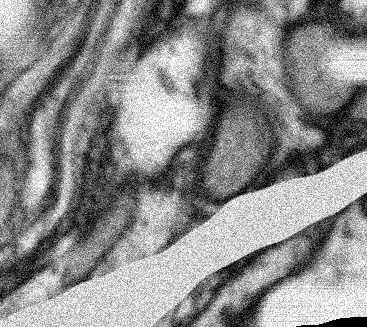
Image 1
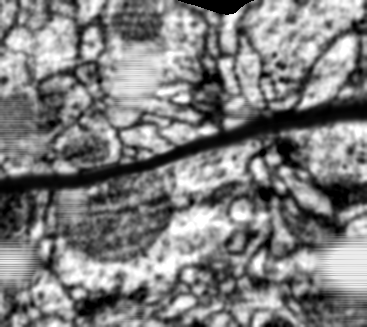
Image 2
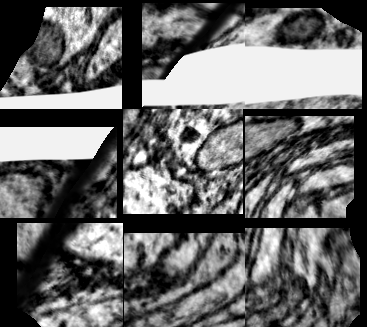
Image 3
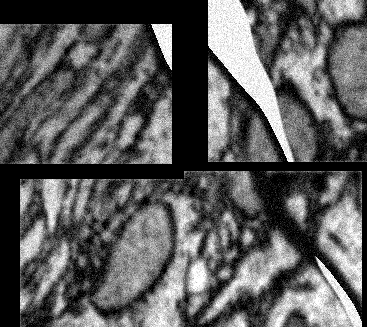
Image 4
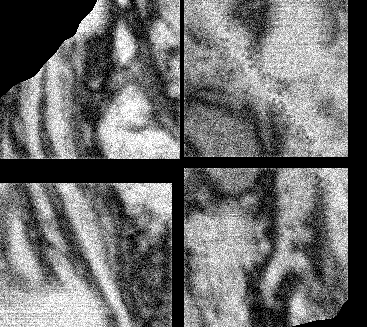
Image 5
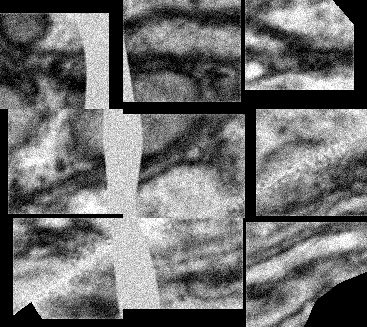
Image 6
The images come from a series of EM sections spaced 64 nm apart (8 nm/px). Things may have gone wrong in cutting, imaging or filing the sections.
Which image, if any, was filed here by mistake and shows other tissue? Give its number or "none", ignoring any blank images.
2

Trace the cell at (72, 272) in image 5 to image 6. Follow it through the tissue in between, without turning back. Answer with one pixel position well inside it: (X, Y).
(344, 242)

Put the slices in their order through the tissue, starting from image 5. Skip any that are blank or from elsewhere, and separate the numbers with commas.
5, 1, 6, 4, 3

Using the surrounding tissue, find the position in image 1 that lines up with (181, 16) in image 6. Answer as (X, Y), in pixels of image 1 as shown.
(300, 270)

